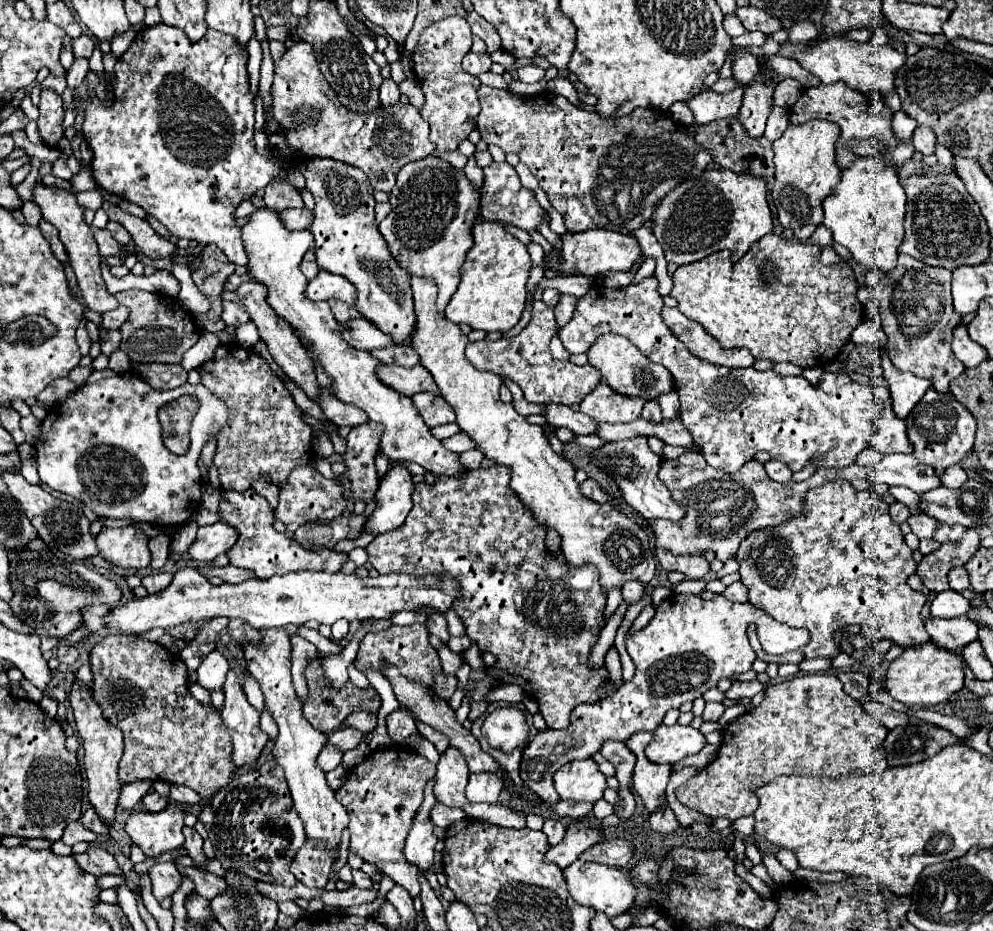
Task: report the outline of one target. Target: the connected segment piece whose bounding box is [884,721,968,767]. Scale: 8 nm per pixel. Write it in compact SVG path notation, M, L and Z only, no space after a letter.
M916 721L902 727L896 727L888 733L884 747L888 755L888 765L912 765L928 757L934 757L940 749L964 743L968 737L956 737L948 729L942 729L932 723Z

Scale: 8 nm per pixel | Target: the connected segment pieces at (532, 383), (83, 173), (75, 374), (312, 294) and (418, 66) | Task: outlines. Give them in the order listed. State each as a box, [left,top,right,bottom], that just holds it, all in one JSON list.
[[466,301,600,405],[70,169,97,192],[68,365,92,387],[306,271,356,307],[412,17,480,151]]

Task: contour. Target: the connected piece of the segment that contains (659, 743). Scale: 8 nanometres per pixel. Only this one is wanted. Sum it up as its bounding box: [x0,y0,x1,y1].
[646,725,706,763]

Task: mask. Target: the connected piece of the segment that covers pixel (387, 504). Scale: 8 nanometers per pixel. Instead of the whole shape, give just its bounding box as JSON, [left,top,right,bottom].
[364,465,414,535]

